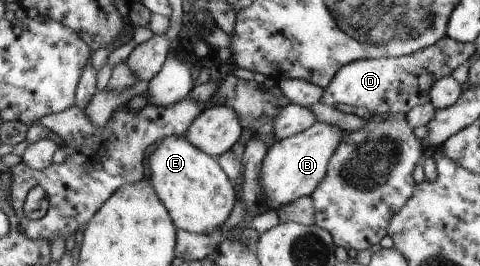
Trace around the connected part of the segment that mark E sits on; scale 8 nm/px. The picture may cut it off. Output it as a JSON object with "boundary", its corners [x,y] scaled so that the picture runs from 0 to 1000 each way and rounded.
{"boundary":[[[390,500],[383,508],[348,508],[325,541],[327,556],[304,602],[310,605],[306,643],[315,654],[313,677],[319,707],[331,726],[333,748],[344,763],[344,782],[356,801],[360,838],[369,846],[371,865],[440,883],[452,853],[467,846],[492,763],[488,684],[481,665],[467,643],[454,590],[433,583],[423,560],[402,541]]]}

